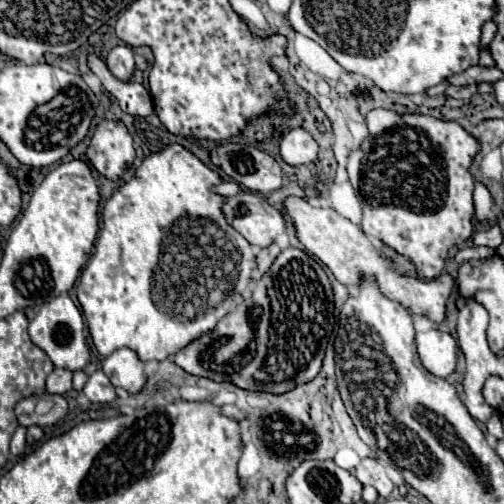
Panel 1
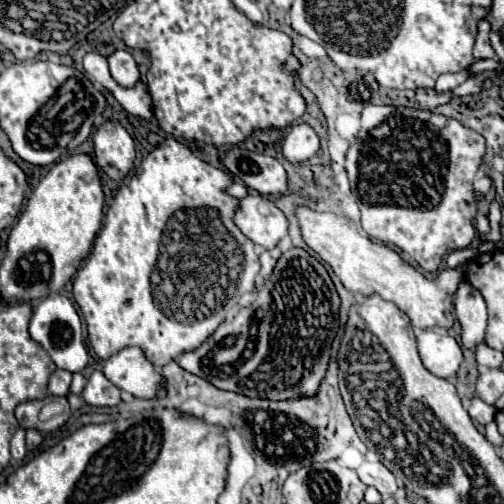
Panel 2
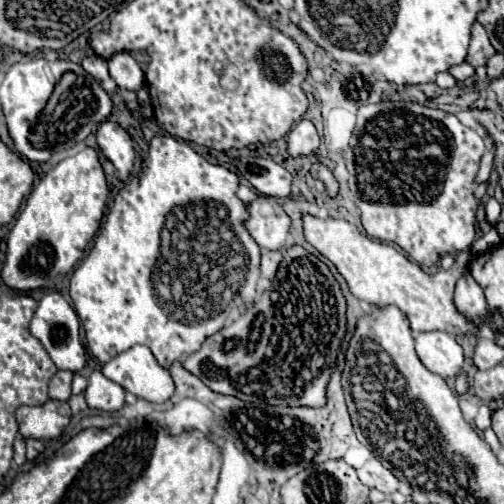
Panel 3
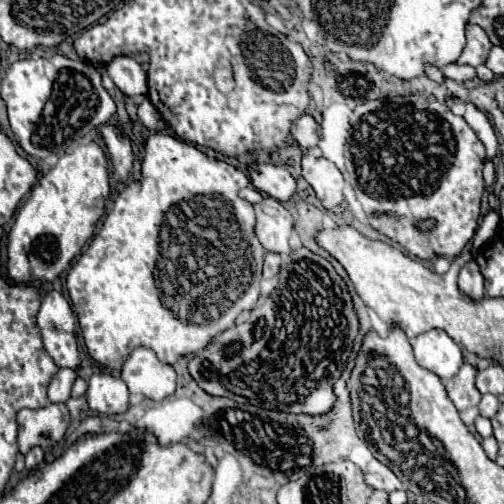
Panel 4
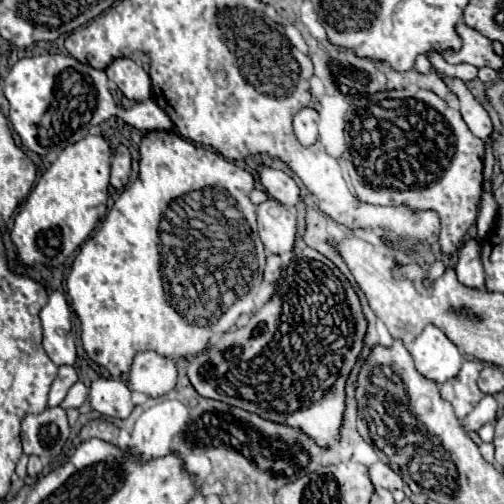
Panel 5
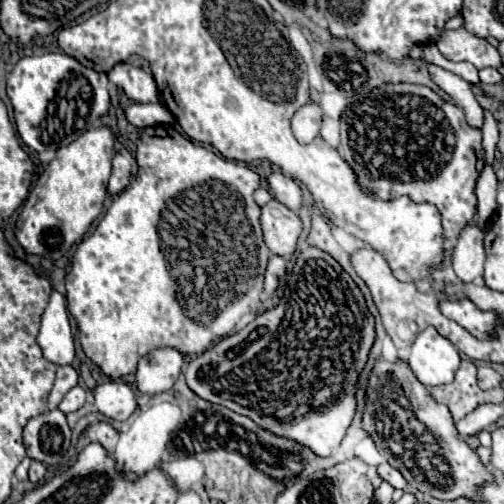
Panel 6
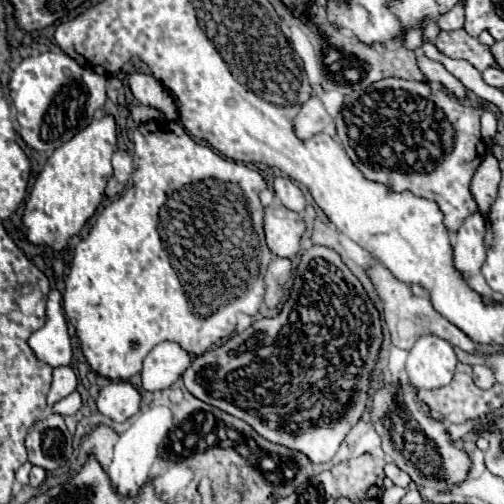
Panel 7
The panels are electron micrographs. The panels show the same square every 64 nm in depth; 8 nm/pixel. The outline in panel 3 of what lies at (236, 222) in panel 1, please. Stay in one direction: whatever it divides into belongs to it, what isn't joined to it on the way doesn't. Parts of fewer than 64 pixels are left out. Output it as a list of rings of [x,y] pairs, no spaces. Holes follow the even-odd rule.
[[[258,196],[254,202],[246,204],[246,210],[248,220],[244,220],[244,228],[256,244],[266,250],[280,250],[290,230],[290,218],[280,202],[276,198]]]

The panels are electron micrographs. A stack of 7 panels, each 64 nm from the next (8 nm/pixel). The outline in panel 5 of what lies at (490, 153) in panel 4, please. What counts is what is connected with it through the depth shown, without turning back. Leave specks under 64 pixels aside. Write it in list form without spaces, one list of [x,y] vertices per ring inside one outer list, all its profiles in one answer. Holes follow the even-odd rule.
[[[442,76],[446,80],[446,84],[452,88],[452,92],[458,96],[460,100],[460,114],[464,118],[464,122],[468,124],[468,128],[472,130],[472,134],[476,134],[484,144],[492,144],[492,122],[488,112],[482,108],[482,104],[468,92],[466,84],[462,80],[450,80],[446,76]]]

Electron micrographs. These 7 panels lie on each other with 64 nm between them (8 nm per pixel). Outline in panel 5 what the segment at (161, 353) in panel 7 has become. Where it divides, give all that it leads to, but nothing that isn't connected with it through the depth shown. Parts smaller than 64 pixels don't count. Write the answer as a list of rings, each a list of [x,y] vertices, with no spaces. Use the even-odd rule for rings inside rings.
[[[146,350],[134,356],[126,384],[130,390],[160,398],[174,390],[176,376],[178,372],[174,360],[162,358],[156,352]]]

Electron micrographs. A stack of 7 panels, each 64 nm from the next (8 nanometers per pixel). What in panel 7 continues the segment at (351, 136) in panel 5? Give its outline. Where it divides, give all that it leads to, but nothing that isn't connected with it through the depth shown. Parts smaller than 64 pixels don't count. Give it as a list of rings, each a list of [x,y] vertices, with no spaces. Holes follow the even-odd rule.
[[[388,78],[372,84],[372,88],[364,92],[350,92],[344,98],[344,106],[336,118],[338,142],[368,180],[380,182],[392,192],[410,190],[416,196],[434,200],[444,214],[448,232],[456,232],[462,222],[478,210],[470,192],[470,180],[482,164],[482,156],[486,156],[480,136],[480,114],[480,108],[448,106],[448,98],[442,94],[426,94],[422,88],[410,88],[408,80]]]

